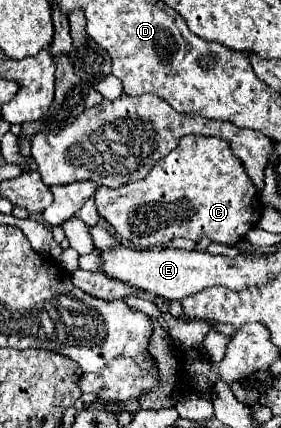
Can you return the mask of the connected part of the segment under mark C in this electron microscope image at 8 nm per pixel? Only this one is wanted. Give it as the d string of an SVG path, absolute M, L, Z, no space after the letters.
M200 135L182 137L178 147L160 159L146 179L120 189L98 187L94 201L98 215L138 249L162 247L176 237L194 241L208 237L216 243L236 245L252 225L258 225L264 209L252 179L228 143Z

